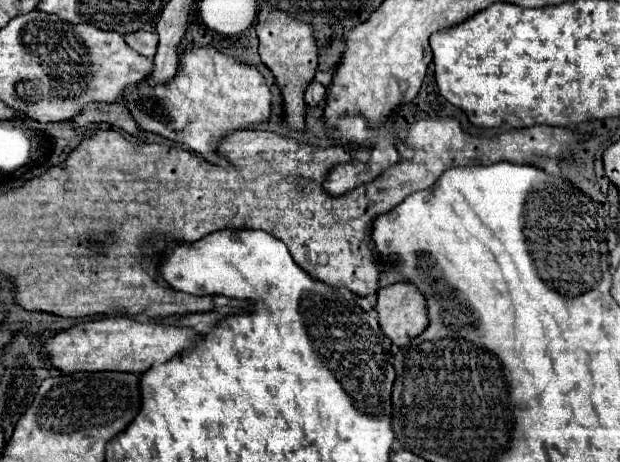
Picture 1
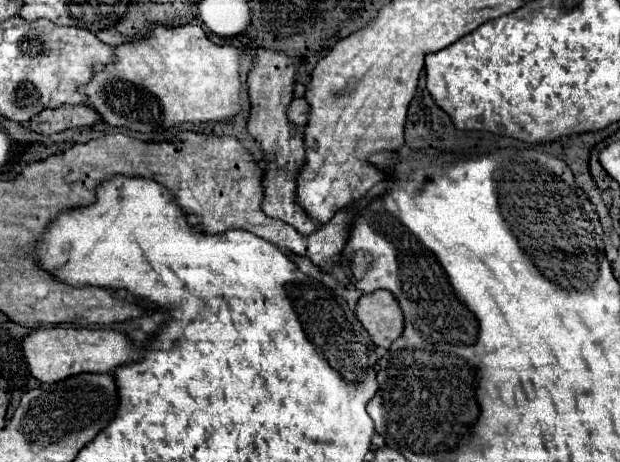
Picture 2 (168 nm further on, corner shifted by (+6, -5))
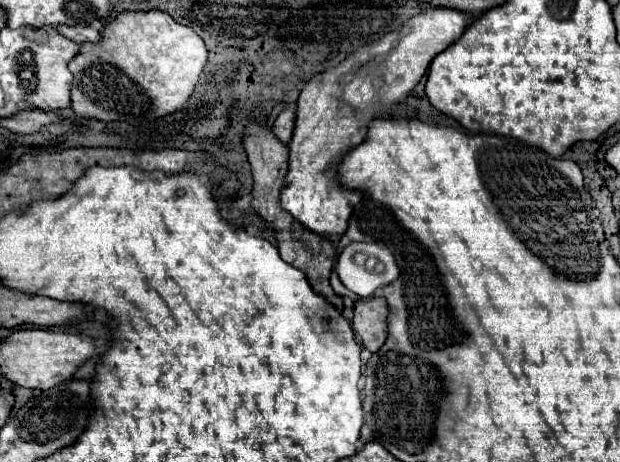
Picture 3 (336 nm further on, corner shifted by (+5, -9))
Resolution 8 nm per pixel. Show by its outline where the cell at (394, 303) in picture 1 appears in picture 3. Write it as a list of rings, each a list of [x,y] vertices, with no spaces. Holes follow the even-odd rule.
[[[383,297],[361,299],[355,303],[353,329],[359,341],[363,341],[361,345],[371,353],[377,353],[387,339],[387,315],[389,307]]]

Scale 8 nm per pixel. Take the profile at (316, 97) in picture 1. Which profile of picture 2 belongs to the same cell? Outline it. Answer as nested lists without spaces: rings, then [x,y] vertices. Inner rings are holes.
[[[294,99],[288,107],[288,119],[292,125],[298,125],[298,127],[304,127],[306,121],[308,121],[308,103],[306,99]]]

